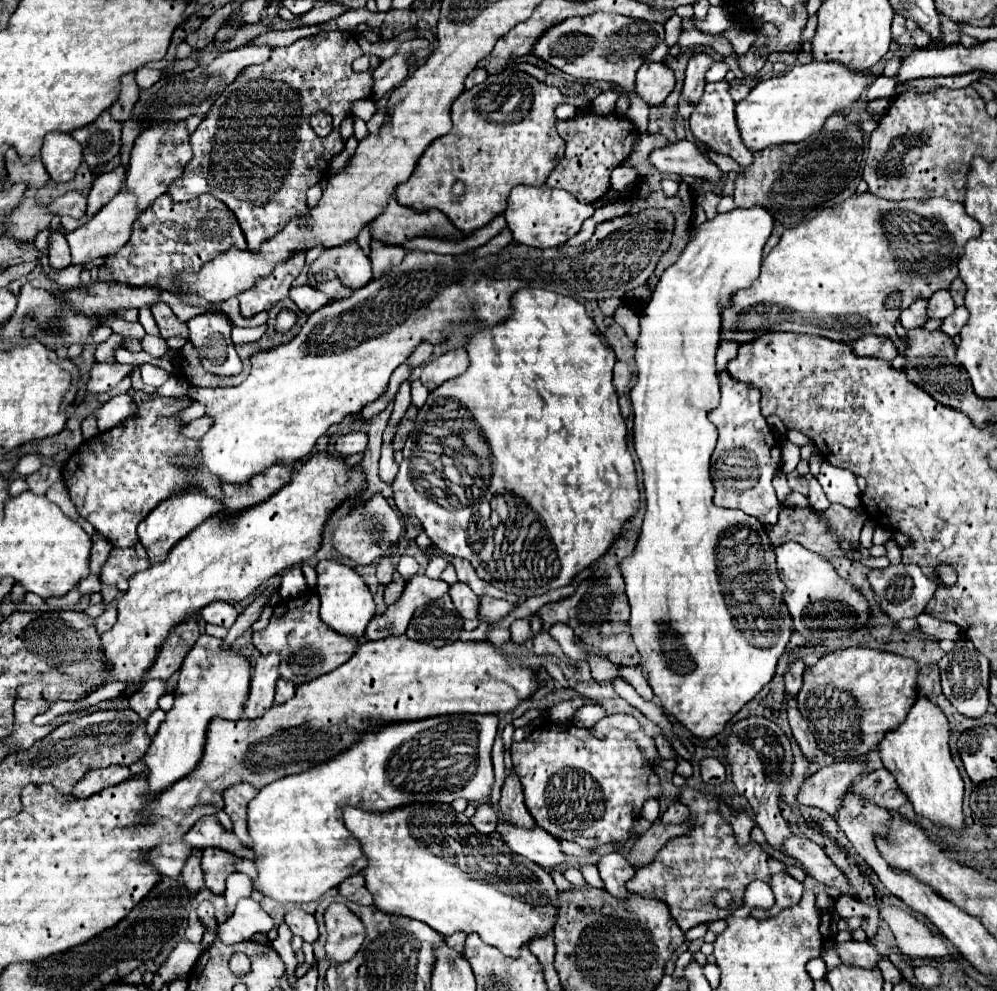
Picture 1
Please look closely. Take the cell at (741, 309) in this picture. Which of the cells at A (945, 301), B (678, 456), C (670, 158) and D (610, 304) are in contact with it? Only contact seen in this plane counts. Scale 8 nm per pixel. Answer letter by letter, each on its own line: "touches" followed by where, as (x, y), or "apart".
A: touches (937, 291)
B: touches (733, 294)
C: apart
D: apart

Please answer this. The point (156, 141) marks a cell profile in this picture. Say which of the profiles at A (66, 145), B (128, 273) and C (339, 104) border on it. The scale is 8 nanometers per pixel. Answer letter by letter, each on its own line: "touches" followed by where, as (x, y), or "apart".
A: apart
B: touches (152, 202)
C: touches (184, 166)

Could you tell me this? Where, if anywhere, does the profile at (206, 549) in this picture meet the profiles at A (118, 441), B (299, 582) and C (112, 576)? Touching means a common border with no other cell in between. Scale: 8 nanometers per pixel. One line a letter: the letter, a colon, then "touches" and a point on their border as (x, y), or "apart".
A: touches (260, 501)
B: touches (291, 566)
C: touches (133, 575)

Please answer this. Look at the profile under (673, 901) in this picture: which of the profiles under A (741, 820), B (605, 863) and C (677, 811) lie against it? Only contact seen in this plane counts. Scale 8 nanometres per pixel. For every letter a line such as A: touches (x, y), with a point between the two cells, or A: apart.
A: touches (735, 837)
B: touches (629, 879)
C: touches (687, 806)

